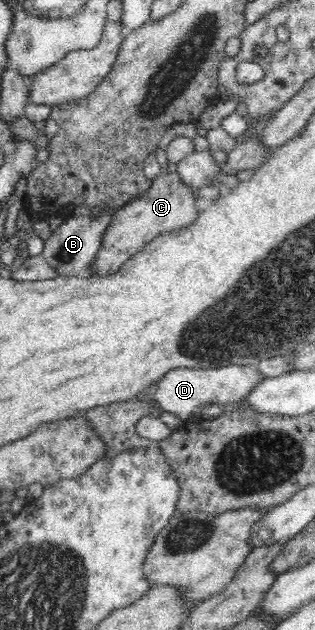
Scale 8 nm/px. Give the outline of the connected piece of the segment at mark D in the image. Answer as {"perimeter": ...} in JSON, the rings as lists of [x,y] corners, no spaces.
{"perimeter":[[[229,365],[206,369],[176,368],[165,373],[157,382],[153,398],[165,412],[177,415],[184,422],[200,406],[217,404],[226,409],[237,408],[237,404],[245,400],[263,380],[267,380],[267,377],[255,365]]]}

